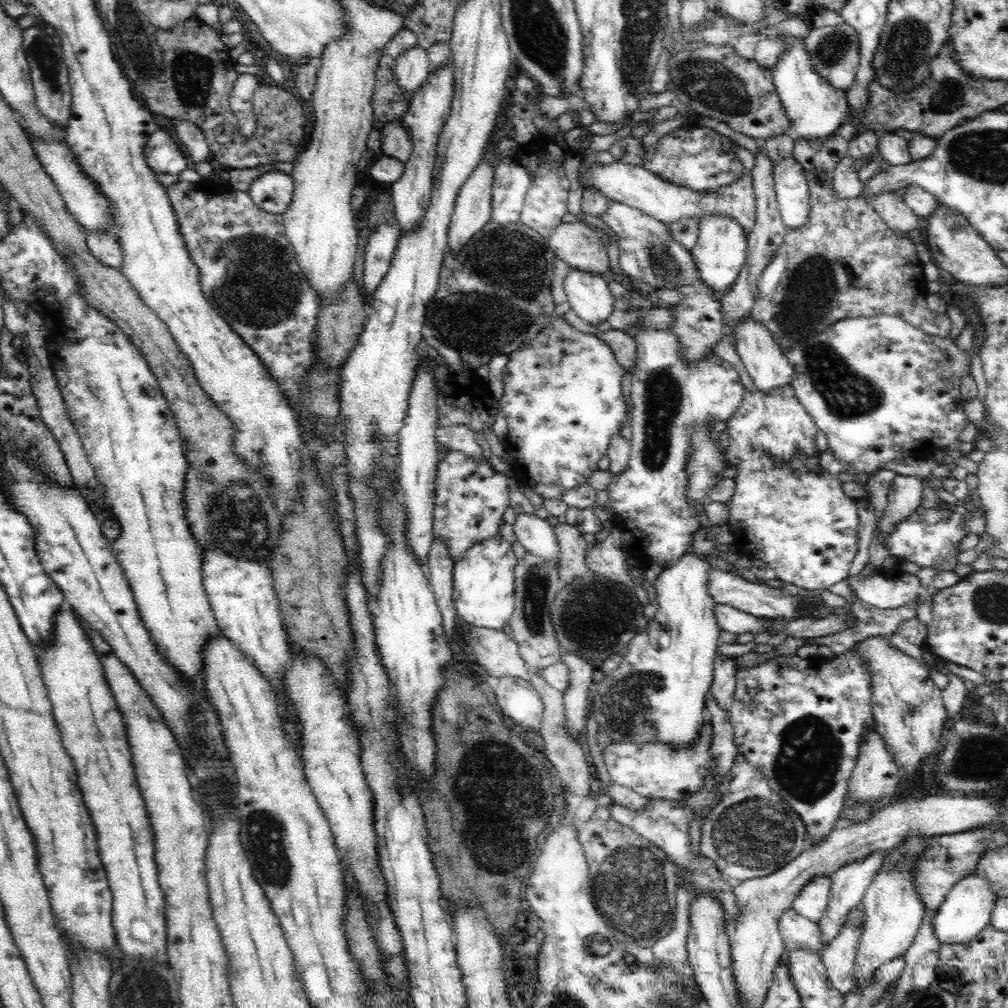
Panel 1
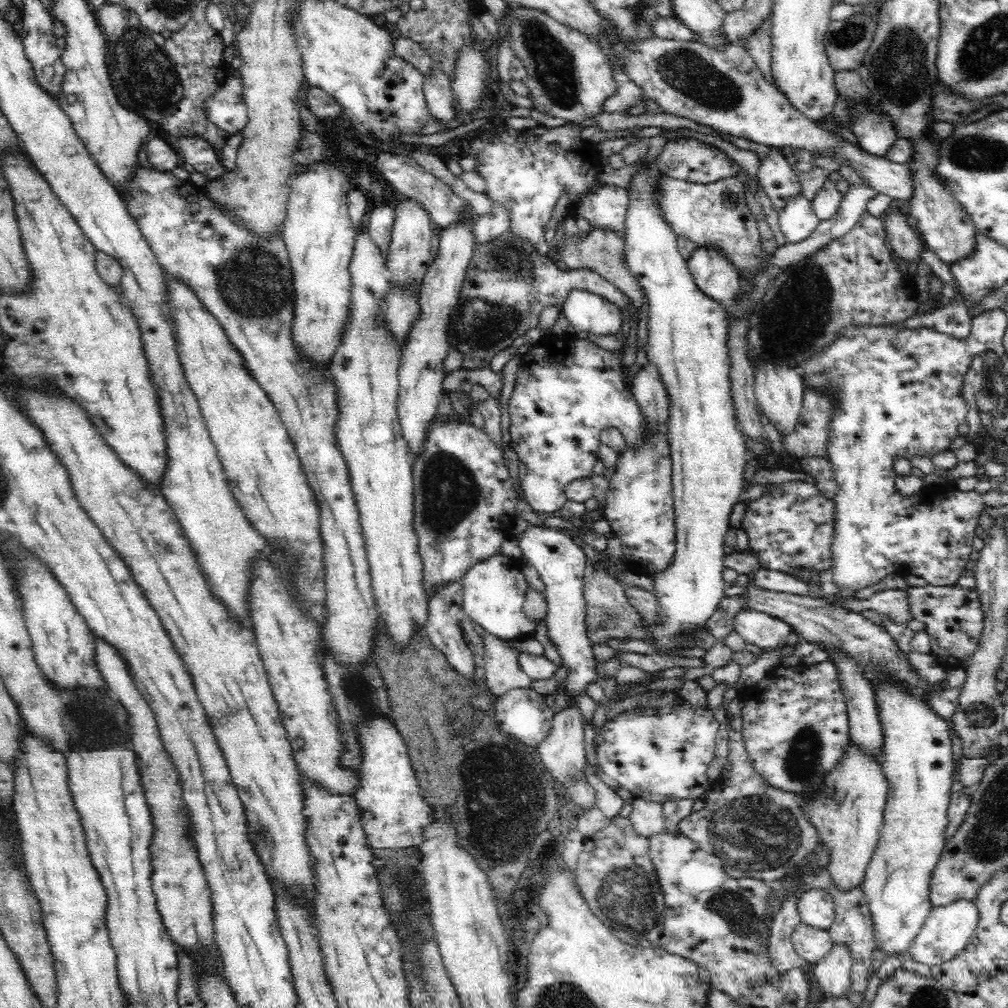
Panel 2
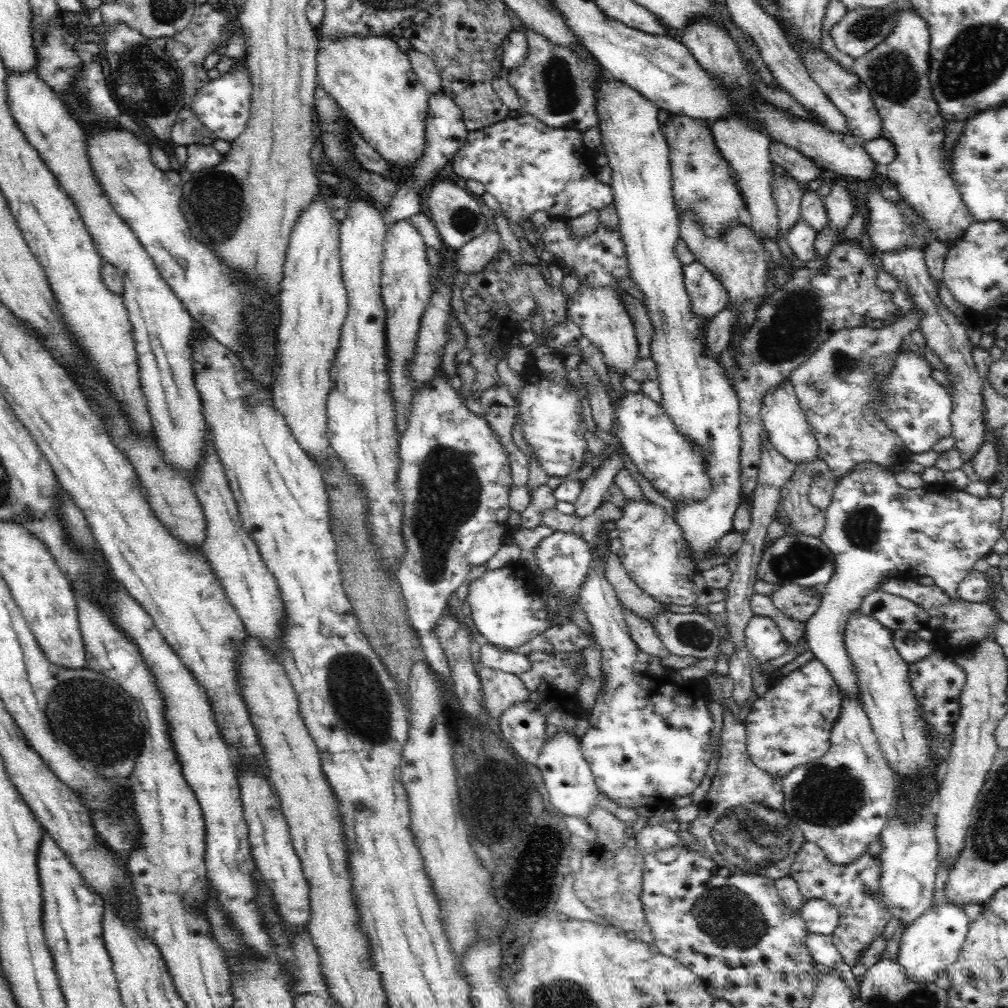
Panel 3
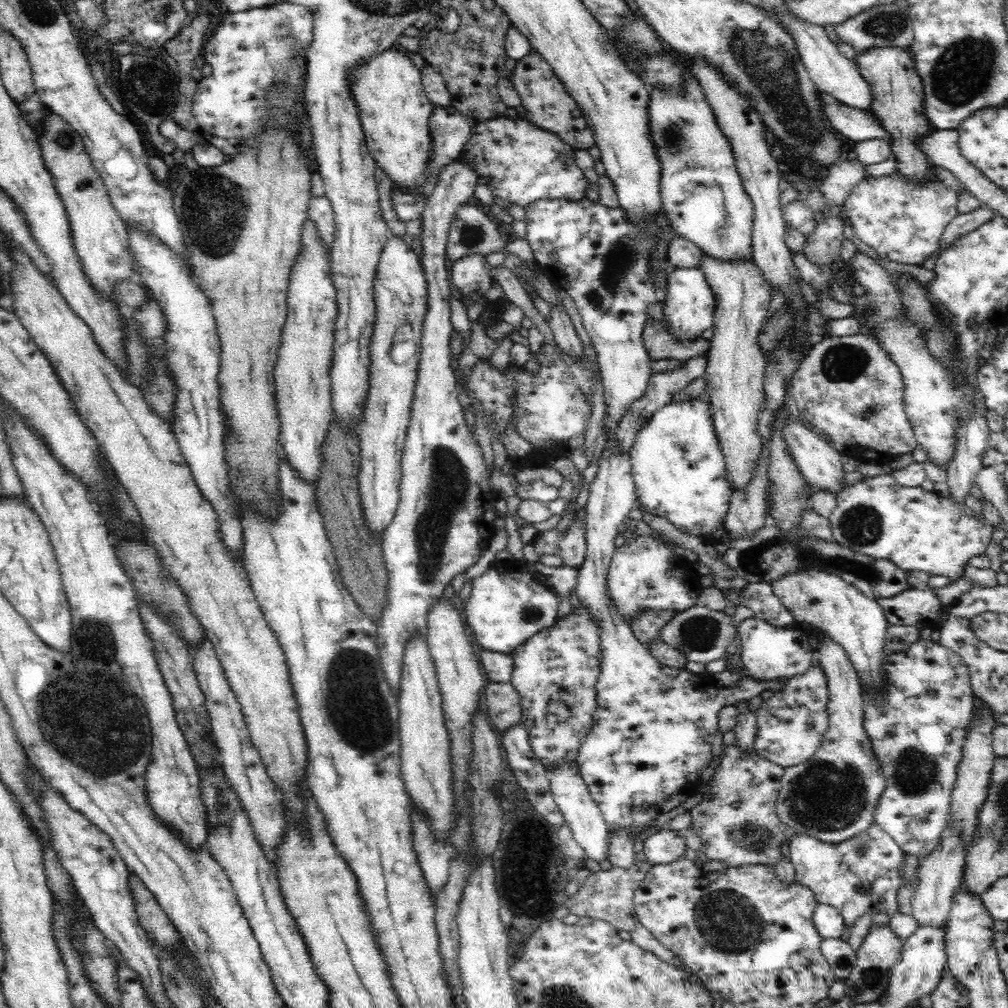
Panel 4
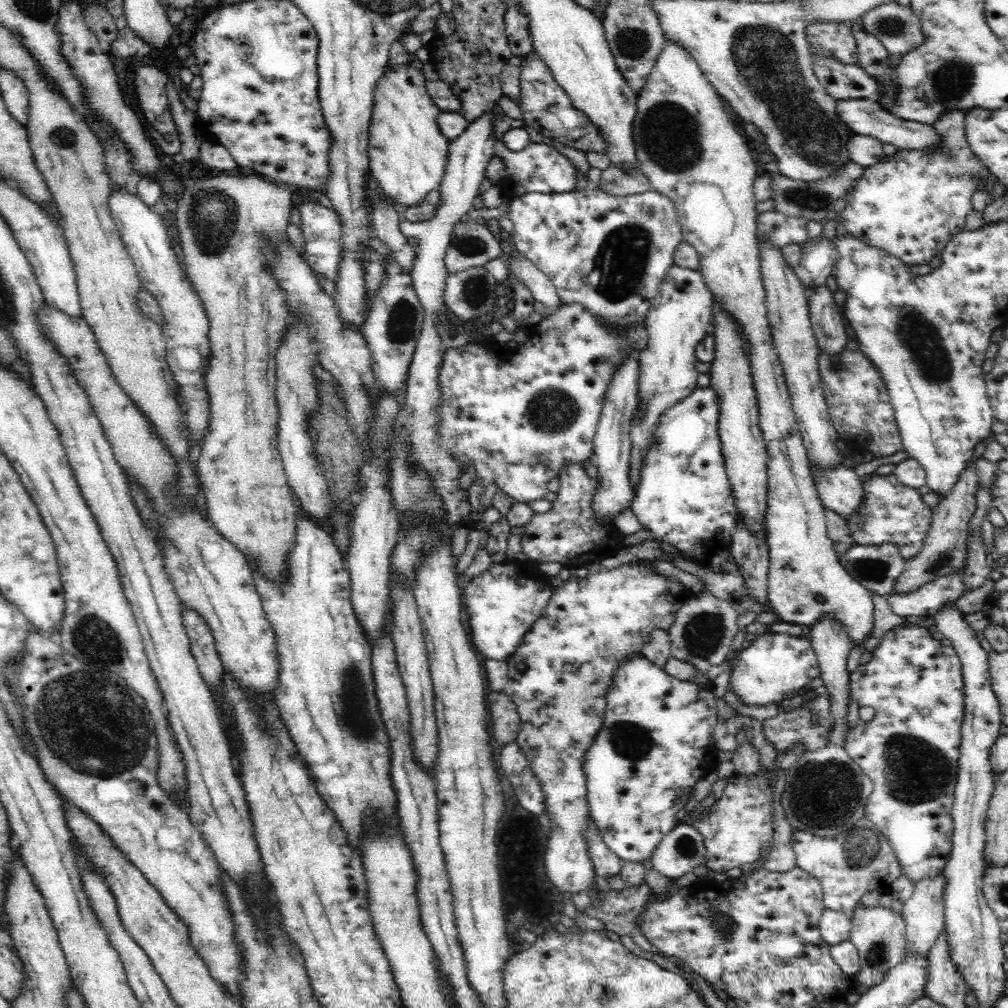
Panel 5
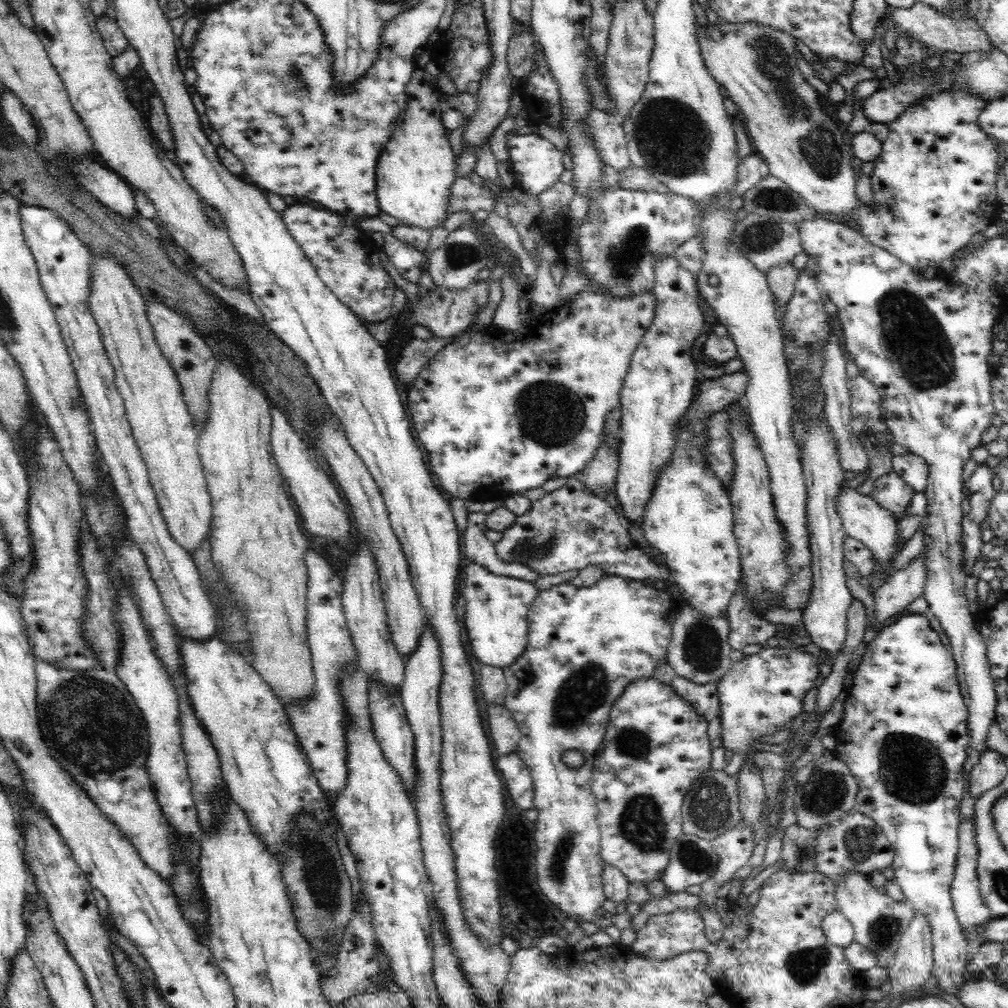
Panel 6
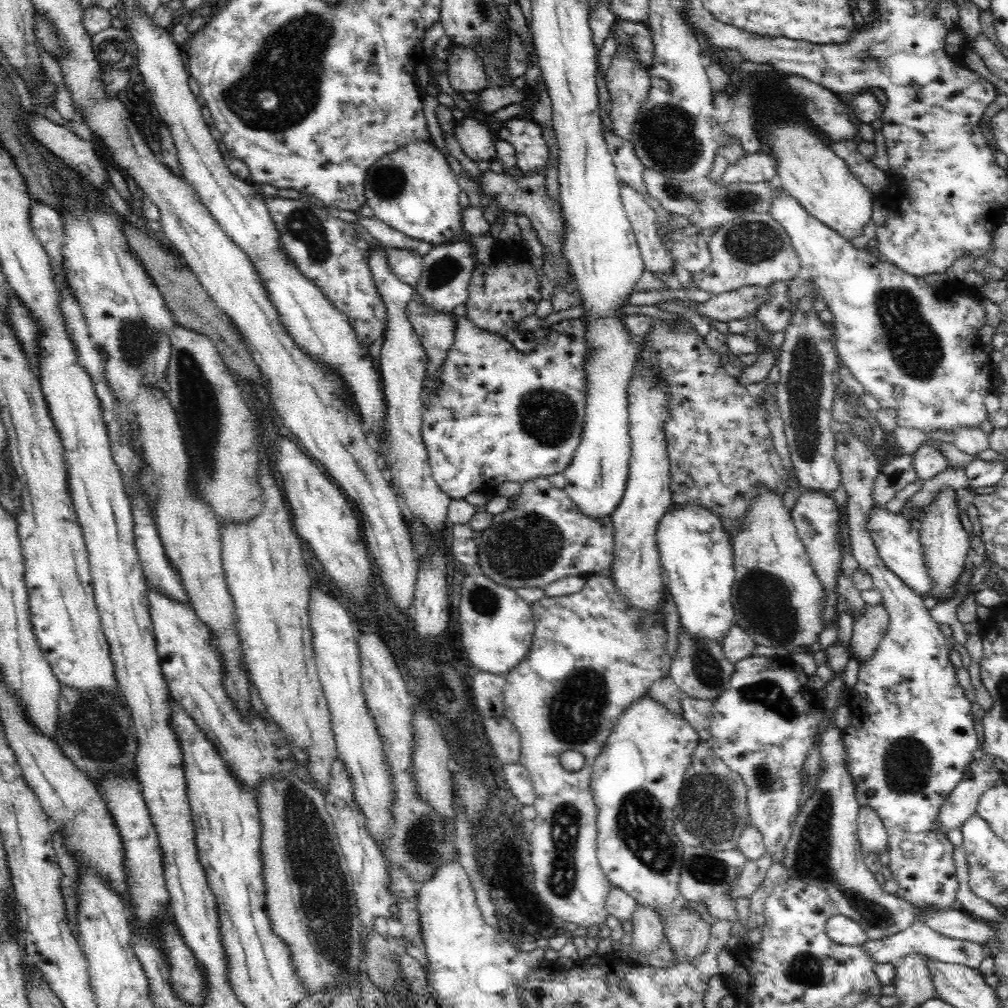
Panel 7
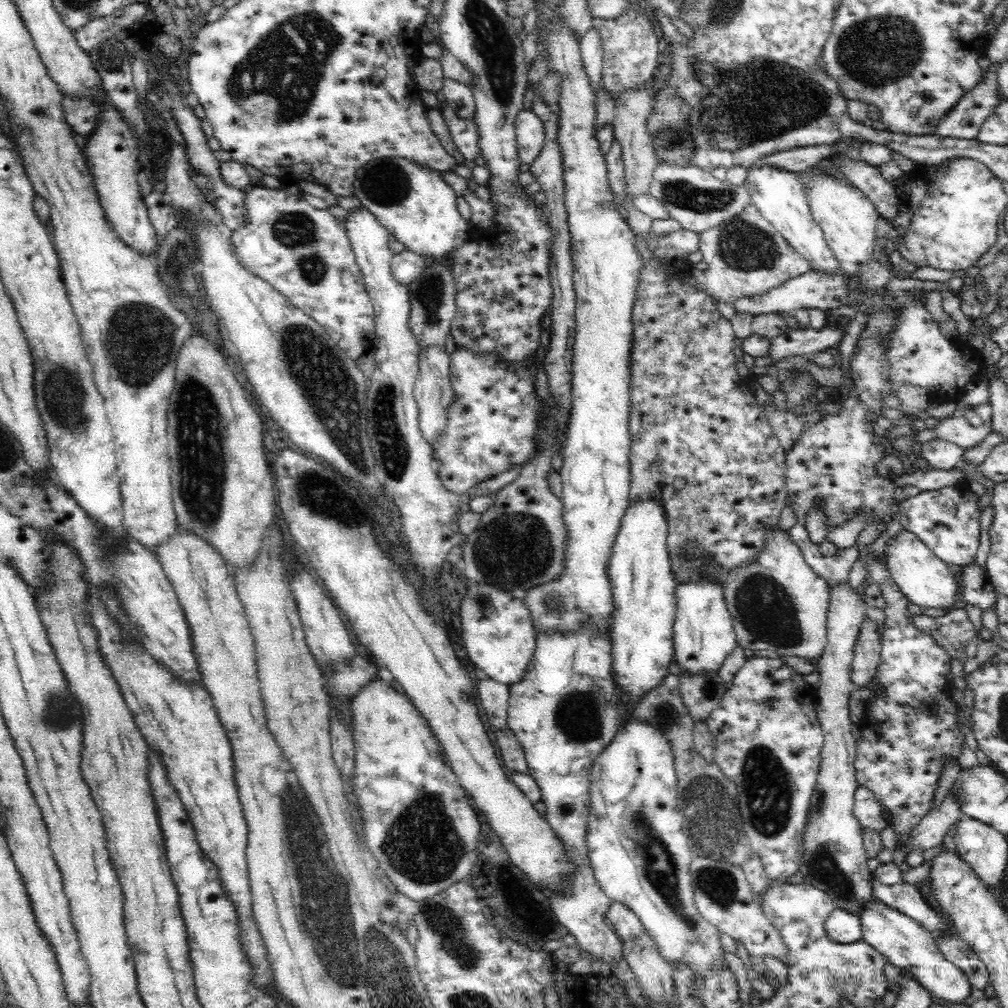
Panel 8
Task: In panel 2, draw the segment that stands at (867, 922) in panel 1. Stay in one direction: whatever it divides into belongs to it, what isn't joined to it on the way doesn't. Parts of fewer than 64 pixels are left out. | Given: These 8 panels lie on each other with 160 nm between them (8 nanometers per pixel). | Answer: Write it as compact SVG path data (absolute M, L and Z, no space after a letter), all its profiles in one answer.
M876 666L876 680L872 680L870 684L882 731L882 754L879 761L889 782L889 791L883 813L883 826L862 884L874 921L876 945L886 954L902 954L910 949L915 935L934 907L930 898L930 884L947 842L945 830L948 825L954 770L950 723L913 690L909 690L909 686L905 686L903 682L893 682L893 678L887 676L885 666Z

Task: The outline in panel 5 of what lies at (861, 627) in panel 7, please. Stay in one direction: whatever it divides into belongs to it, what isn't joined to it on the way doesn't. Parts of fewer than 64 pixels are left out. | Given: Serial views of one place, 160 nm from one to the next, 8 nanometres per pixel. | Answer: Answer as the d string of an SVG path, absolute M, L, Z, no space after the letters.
M967 466L949 492L949 496L940 500L931 510L930 526L926 530L922 548L918 550L918 554L914 554L914 558L906 560L904 570L894 580L890 595L913 593L921 586L934 582L937 578L958 572L964 566L968 518L974 514L974 494L976 494L978 485L975 466Z

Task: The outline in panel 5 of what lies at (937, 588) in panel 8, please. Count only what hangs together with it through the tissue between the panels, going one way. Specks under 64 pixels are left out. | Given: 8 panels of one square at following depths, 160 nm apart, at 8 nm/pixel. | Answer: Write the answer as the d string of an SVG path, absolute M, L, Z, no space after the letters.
M838 466L830 472L816 472L813 475L815 487L824 508L834 511L842 519L857 517L863 505L863 479L846 466Z

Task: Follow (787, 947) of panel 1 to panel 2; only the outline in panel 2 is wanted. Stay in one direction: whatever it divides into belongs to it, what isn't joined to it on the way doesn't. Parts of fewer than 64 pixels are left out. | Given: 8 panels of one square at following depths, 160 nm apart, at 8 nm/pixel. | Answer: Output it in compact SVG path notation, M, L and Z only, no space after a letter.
M802 922L796 927L792 935L792 943L796 953L807 960L810 967L817 960L826 958L835 946L827 930L820 930Z

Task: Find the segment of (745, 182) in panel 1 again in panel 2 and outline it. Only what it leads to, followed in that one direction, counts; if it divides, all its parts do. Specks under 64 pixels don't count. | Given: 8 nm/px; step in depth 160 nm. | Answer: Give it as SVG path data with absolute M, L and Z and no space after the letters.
M734 176L710 184L698 184L662 177L658 183L659 207L675 235L690 239L696 248L714 247L722 257L726 257L726 261L734 265L740 276L754 271L763 256L758 221L748 211L742 181Z

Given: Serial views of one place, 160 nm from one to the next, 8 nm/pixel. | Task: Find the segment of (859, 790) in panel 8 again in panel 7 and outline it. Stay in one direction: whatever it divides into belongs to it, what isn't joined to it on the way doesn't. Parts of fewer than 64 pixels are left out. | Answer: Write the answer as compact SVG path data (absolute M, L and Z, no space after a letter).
M867 805L859 809L858 825L858 837L860 837L860 843L865 855L872 852L880 855L886 852L887 841L889 840L887 831L872 807Z

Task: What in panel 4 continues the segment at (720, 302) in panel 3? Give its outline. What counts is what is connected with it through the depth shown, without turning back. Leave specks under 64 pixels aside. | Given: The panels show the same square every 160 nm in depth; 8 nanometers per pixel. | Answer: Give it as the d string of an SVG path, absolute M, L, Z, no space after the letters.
M672 268L666 276L666 288L663 291L662 313L664 321L660 323L673 340L692 342L700 338L704 331L713 328L714 293L705 274L700 268Z

